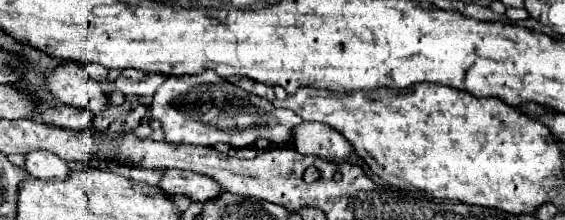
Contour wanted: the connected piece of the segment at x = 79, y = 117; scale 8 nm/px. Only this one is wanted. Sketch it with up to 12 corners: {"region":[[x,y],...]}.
{"region":[[58,104],[40,120],[70,130],[92,126],[92,112]]}

